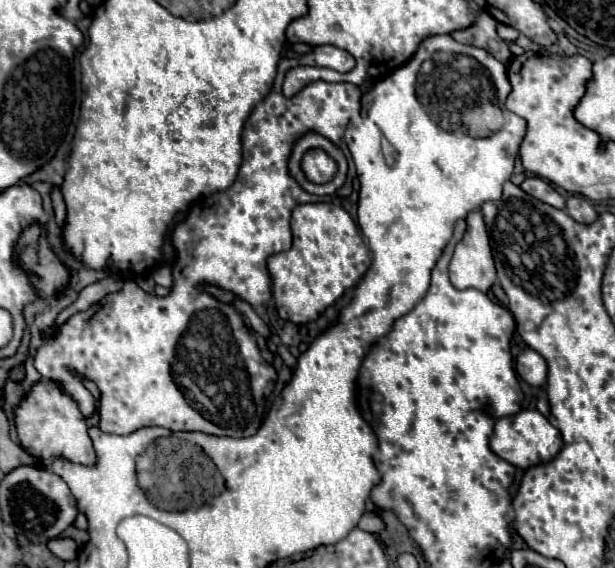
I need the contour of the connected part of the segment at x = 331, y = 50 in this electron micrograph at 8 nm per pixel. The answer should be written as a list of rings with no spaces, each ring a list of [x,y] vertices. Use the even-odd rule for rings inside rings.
[[[319,45],[319,47],[313,47],[311,53],[301,55],[299,59],[283,59],[279,63],[279,69],[291,69],[295,65],[313,65],[313,67],[351,71],[355,67],[355,59],[353,59],[353,55],[349,55],[347,51],[343,51],[339,47]]]

